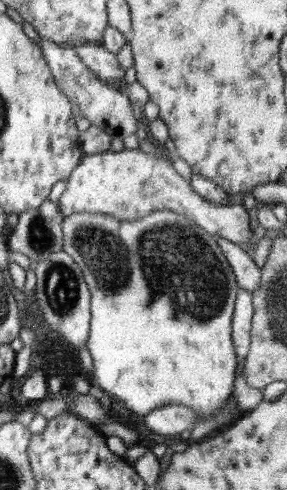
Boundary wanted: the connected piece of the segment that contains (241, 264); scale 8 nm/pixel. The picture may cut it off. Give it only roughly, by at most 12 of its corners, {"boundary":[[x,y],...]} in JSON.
{"boundary":[[218,238],[240,290],[260,286],[260,268],[236,244]]}

